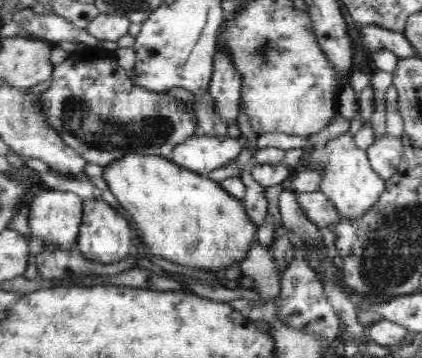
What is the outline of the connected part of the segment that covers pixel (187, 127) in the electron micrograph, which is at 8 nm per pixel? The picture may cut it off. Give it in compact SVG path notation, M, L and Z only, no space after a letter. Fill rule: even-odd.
M100 46L80 50L54 67L51 87L41 95L39 109L46 114L46 122L54 128L67 146L76 150L87 163L108 167L112 161L131 152L142 155L156 155L172 160L174 147L184 143L198 133L197 116L184 110L185 103L173 95L153 93L142 87L135 87L128 78L127 71L119 67L113 51L103 50Z

